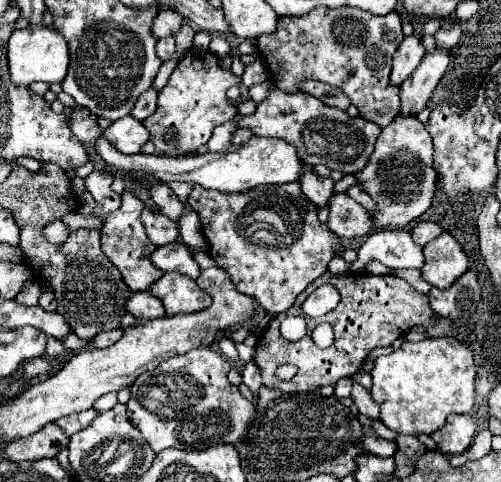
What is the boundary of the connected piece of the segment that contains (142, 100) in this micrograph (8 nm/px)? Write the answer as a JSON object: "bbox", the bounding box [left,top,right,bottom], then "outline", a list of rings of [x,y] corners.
{"bbox":[130,88,158,122],"outline":[[[154,88],[148,90],[148,94],[142,94],[130,114],[132,114],[134,118],[138,118],[140,122],[146,120],[148,116],[152,116],[154,110],[156,110],[156,96],[158,96],[158,92],[156,92]]]}

